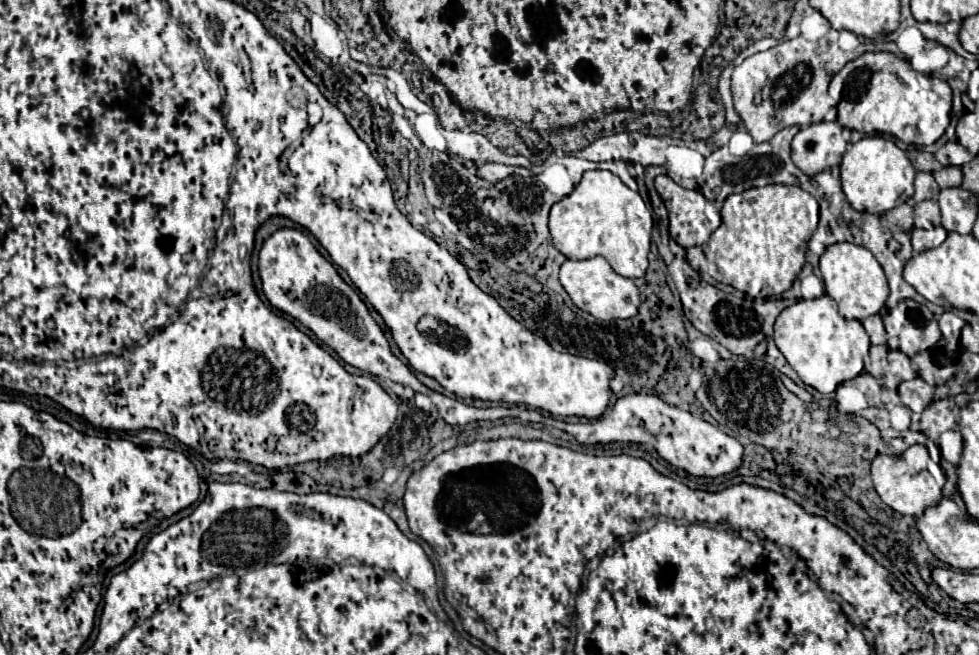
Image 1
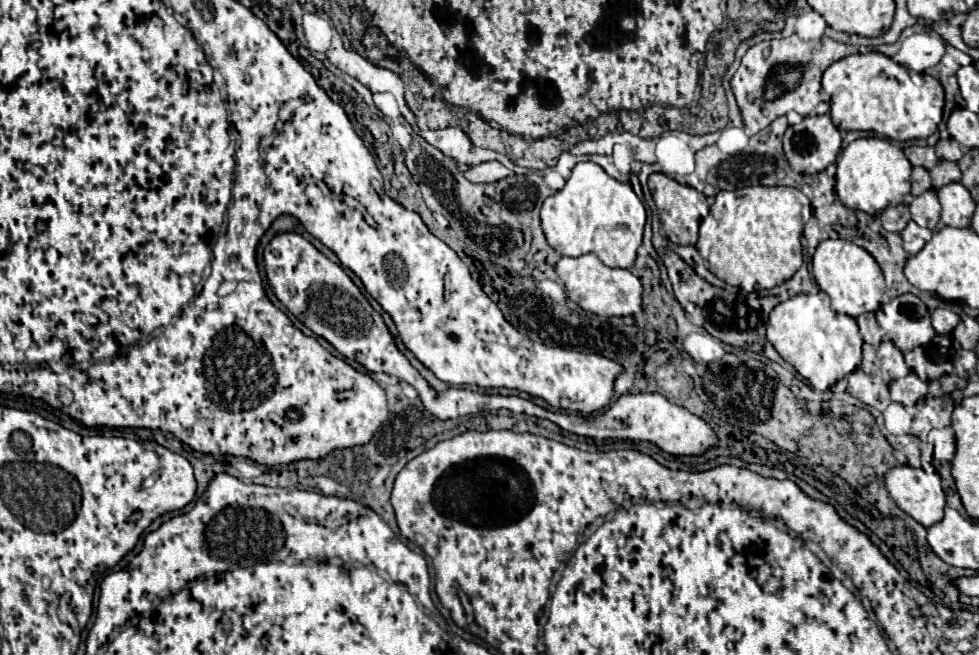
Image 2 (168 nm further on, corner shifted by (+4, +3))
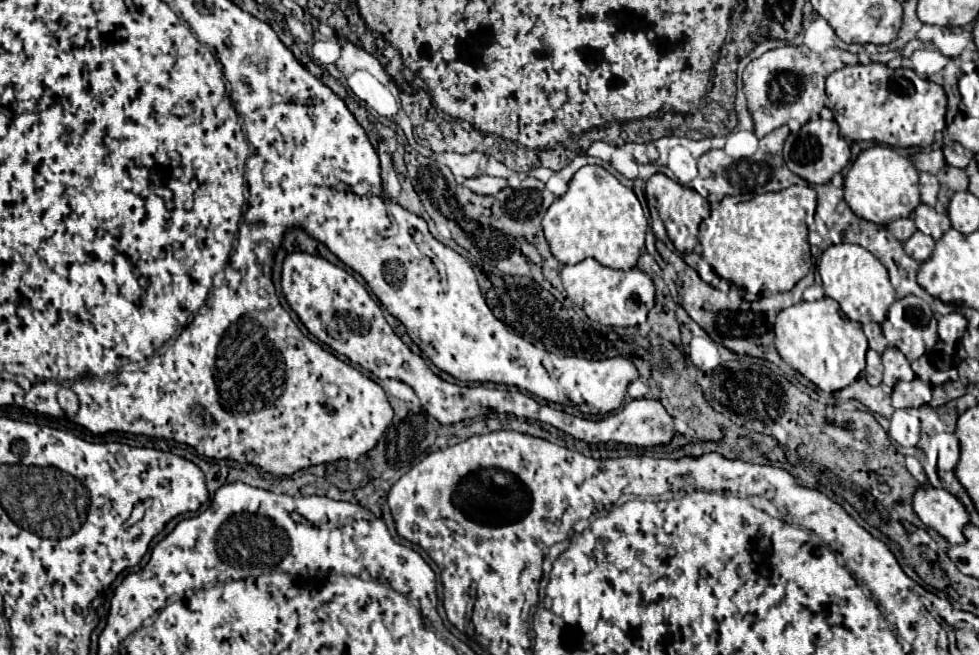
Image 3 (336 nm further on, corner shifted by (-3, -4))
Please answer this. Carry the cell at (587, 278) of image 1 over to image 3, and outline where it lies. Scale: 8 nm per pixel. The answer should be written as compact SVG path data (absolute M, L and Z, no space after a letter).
M585 259L577 265L565 265L561 271L561 279L571 301L585 311L585 315L601 325L615 327L635 327L645 323L649 309L653 307L655 287L653 281L641 273L639 269L617 271L603 267L595 259Z

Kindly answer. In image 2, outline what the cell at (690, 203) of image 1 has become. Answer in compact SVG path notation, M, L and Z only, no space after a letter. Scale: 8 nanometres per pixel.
M650 174L648 186L652 190L652 198L656 202L660 222L662 222L662 228L664 228L668 240L674 242L674 244L680 244L680 246L696 244L696 240L698 240L698 224L708 214L706 196L702 192L690 188L690 186L678 184L676 180L668 178L666 174Z

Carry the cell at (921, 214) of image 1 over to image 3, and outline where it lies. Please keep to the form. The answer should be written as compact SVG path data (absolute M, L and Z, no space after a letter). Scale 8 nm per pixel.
M921 203L915 209L913 217L915 217L917 229L923 231L925 235L933 237L935 241L939 240L951 228L951 223L946 213L937 213L933 207L929 207L925 203Z

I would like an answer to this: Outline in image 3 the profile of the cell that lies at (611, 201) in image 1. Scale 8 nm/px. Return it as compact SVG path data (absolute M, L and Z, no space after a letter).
M585 165L575 173L575 177L569 181L569 191L559 197L545 213L543 217L543 231L545 239L551 247L551 253L565 265L575 265L587 257L597 259L601 265L619 269L619 271L629 271L637 265L637 259L645 247L645 231L647 231L647 217L643 213L643 207L635 193L621 185L609 171L597 165Z

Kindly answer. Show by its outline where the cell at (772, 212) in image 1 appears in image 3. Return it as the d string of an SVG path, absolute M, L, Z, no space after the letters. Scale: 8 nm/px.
M795 185L777 193L755 195L751 201L745 201L745 203L739 203L733 197L725 197L711 211L711 217L703 221L699 227L701 255L719 277L737 285L739 289L745 289L751 295L759 295L763 291L771 291L771 293L791 291L795 283L801 281L812 266L806 220L814 220L816 207L817 194L811 185L803 185L803 187Z

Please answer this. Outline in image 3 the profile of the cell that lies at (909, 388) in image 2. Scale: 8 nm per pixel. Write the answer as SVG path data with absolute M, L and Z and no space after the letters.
M915 377L909 383L899 383L893 387L893 407L895 409L909 409L909 407L921 407L931 401L931 385L923 383L919 377Z

